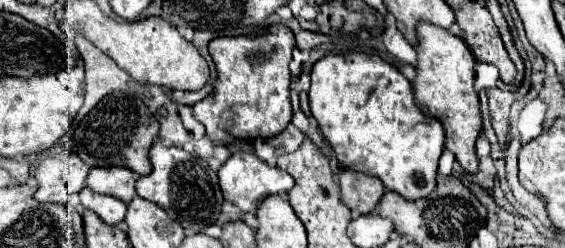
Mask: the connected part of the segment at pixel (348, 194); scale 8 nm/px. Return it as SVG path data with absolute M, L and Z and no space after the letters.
M340 171L340 195L342 195L342 203L352 209L358 211L360 215L368 215L376 209L382 193L384 193L384 185L380 183L378 177L366 175L366 173L354 173L354 171Z

